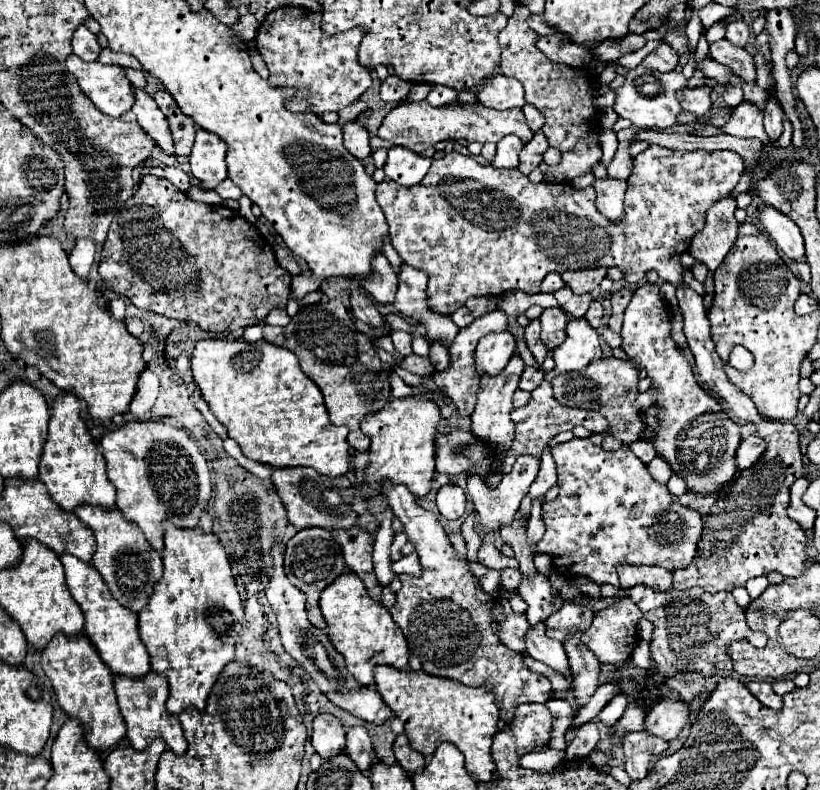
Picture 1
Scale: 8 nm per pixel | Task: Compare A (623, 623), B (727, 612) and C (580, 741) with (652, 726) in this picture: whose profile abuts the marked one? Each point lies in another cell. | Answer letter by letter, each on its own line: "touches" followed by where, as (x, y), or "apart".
A: apart
B: touches (652, 705)
C: apart

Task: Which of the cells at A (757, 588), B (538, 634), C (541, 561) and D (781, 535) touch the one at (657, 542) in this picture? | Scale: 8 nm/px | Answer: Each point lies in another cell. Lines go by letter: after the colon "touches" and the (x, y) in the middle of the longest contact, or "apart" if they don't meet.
A: apart
B: apart
C: touches (549, 557)
D: touches (700, 535)

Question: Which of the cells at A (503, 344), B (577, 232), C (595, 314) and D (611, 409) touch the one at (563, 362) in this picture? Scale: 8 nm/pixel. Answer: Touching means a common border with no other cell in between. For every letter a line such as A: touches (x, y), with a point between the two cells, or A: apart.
A: apart
B: apart
C: touches (589, 324)
D: touches (576, 370)

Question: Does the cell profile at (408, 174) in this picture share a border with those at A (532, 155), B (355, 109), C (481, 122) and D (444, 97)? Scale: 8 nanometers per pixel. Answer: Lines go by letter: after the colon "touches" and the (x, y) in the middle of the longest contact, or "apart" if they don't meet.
A: apart
B: apart
C: touches (407, 148)
D: apart

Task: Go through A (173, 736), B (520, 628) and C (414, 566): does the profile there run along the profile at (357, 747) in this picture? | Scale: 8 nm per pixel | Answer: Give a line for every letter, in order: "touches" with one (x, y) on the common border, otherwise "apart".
A: apart
B: apart
C: apart

